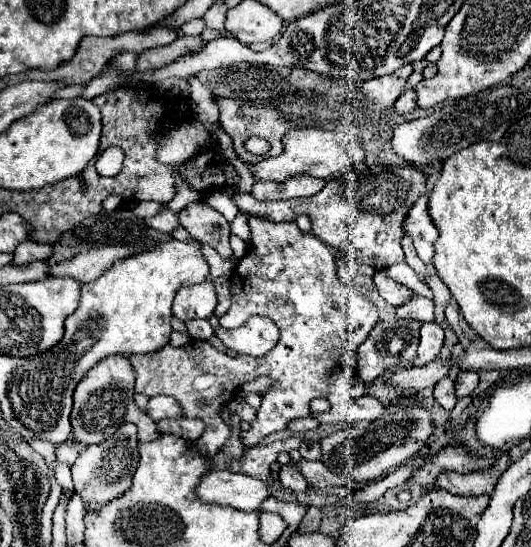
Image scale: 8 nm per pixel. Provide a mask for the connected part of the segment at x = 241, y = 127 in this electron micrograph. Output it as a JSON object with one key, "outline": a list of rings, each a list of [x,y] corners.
{"outline":[[[217,99],[219,103],[219,109],[221,109],[221,125],[225,127],[225,131],[233,137],[233,143],[235,143],[235,153],[243,159],[243,161],[249,161],[249,159],[263,159],[263,155],[253,155],[245,149],[245,141],[249,137],[263,137],[265,141],[269,141],[271,149],[265,153],[265,157],[275,157],[281,153],[281,137],[287,133],[287,129],[293,129],[297,125],[281,119],[279,111],[275,109],[275,105],[267,105],[267,107],[257,107],[257,105],[241,105],[233,99]]]}

